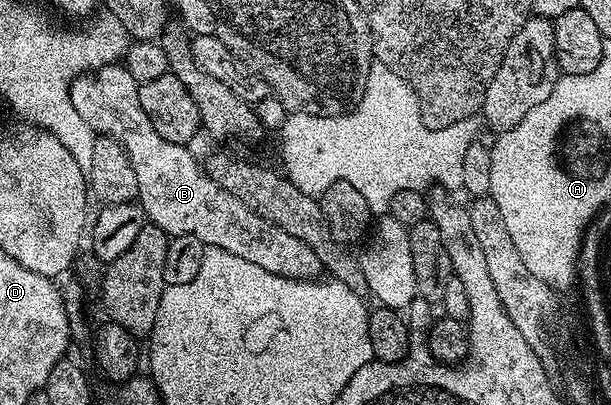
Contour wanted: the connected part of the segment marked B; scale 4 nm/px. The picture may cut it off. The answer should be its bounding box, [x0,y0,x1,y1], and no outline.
[67,62,323,279]

